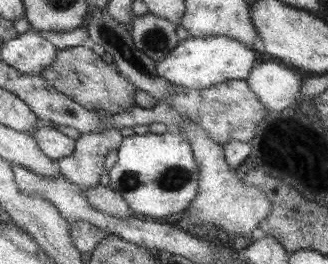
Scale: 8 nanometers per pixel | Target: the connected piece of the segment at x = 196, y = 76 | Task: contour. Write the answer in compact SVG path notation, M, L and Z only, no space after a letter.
M189 36L180 40L177 47L165 59L155 63L157 74L167 79L172 86L203 90L231 80L247 80L257 61L256 50L229 38L229 36Z

